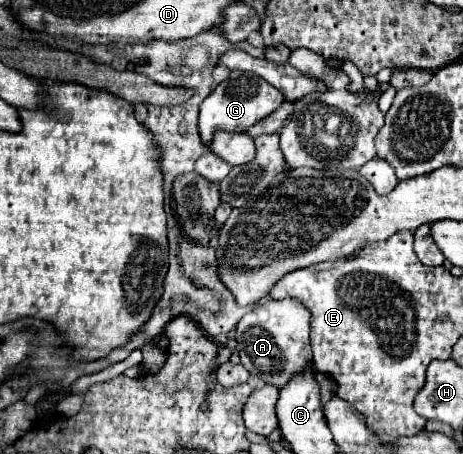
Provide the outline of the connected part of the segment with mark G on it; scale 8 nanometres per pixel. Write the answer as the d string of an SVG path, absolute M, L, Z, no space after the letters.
M230 71L228 79L224 79L200 105L200 115L198 115L200 139L208 147L216 131L236 131L236 133L248 131L254 123L276 111L280 103L284 103L284 95L256 73Z

